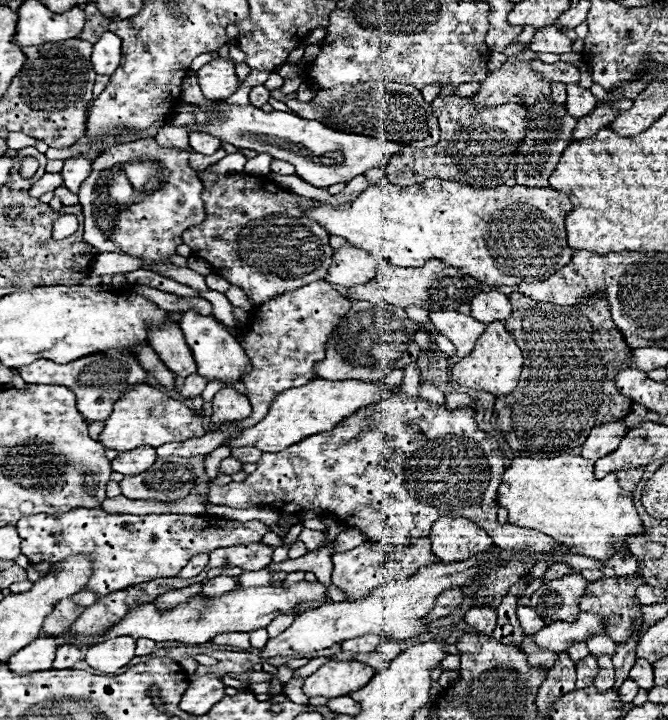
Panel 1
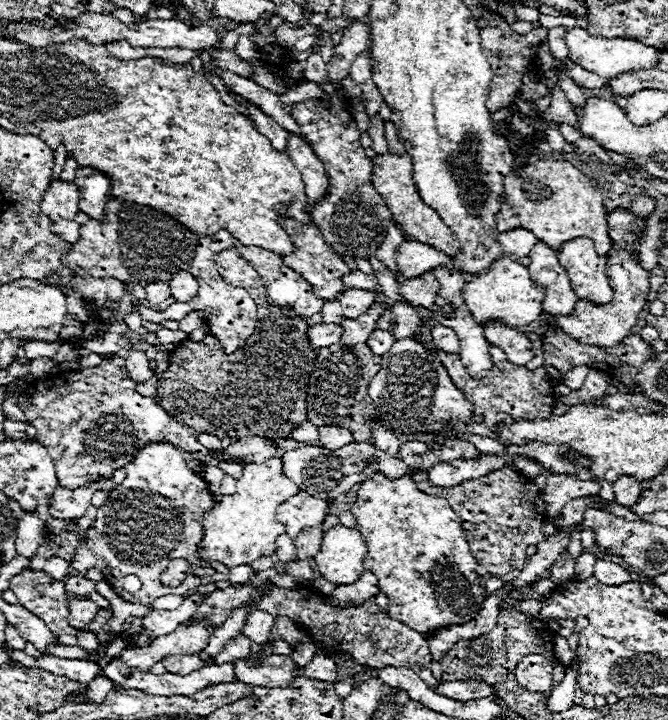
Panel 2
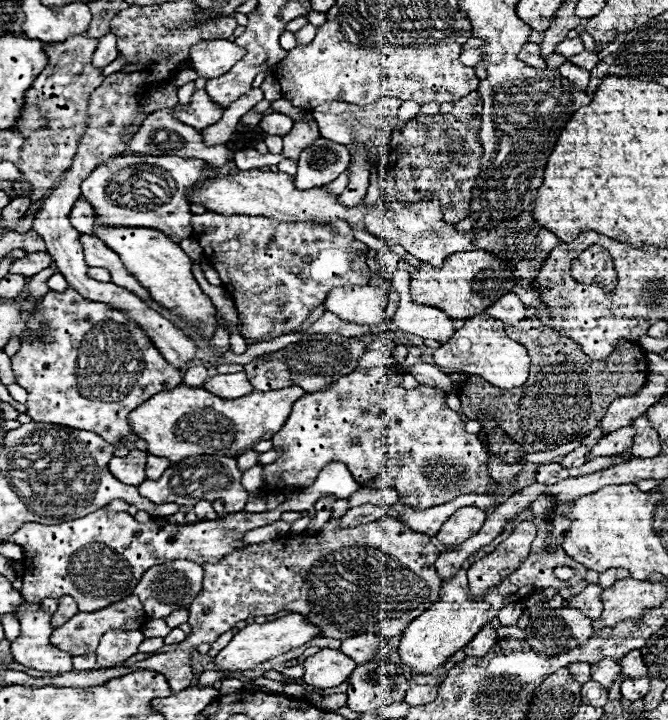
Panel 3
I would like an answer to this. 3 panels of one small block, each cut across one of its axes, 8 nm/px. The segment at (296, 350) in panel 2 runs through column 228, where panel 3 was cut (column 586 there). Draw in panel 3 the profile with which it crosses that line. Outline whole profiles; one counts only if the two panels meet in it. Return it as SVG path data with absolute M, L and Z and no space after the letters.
M536 316L524 318L524 322L512 328L506 326L506 334L520 342L532 358L528 382L520 388L502 390L490 386L480 376L468 376L458 396L462 400L462 412L470 420L476 420L478 412L488 410L500 428L528 454L554 450L590 436L608 406L620 398L620 394L636 394L648 378L646 352L632 342L620 342L608 358L592 360L582 352L578 342L542 326Z

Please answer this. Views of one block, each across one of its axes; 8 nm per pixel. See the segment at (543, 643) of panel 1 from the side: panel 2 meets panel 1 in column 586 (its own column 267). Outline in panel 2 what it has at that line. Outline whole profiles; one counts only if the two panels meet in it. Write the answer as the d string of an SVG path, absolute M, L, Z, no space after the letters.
M252 610L246 618L246 626L242 628L242 634L248 636L252 642L262 644L270 638L272 626L274 626L274 616L270 616L264 610Z

